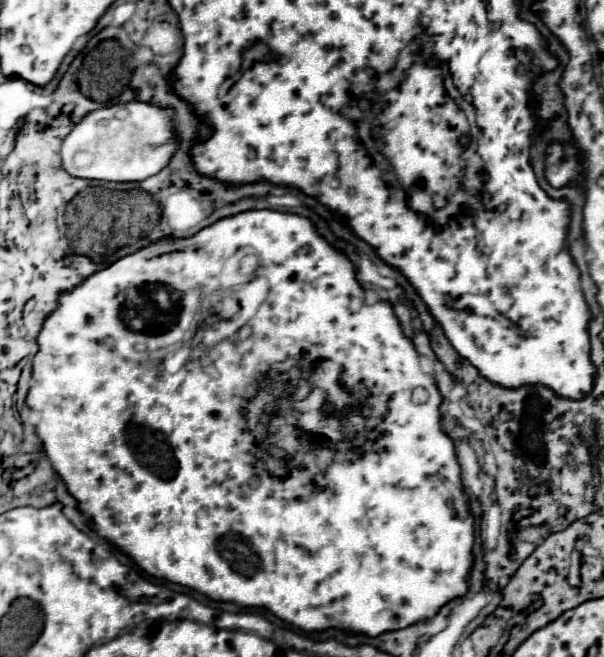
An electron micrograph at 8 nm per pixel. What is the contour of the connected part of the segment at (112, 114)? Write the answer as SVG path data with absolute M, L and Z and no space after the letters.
M120 103L88 113L64 139L62 167L84 179L142 181L162 171L178 151L174 111L154 103Z

